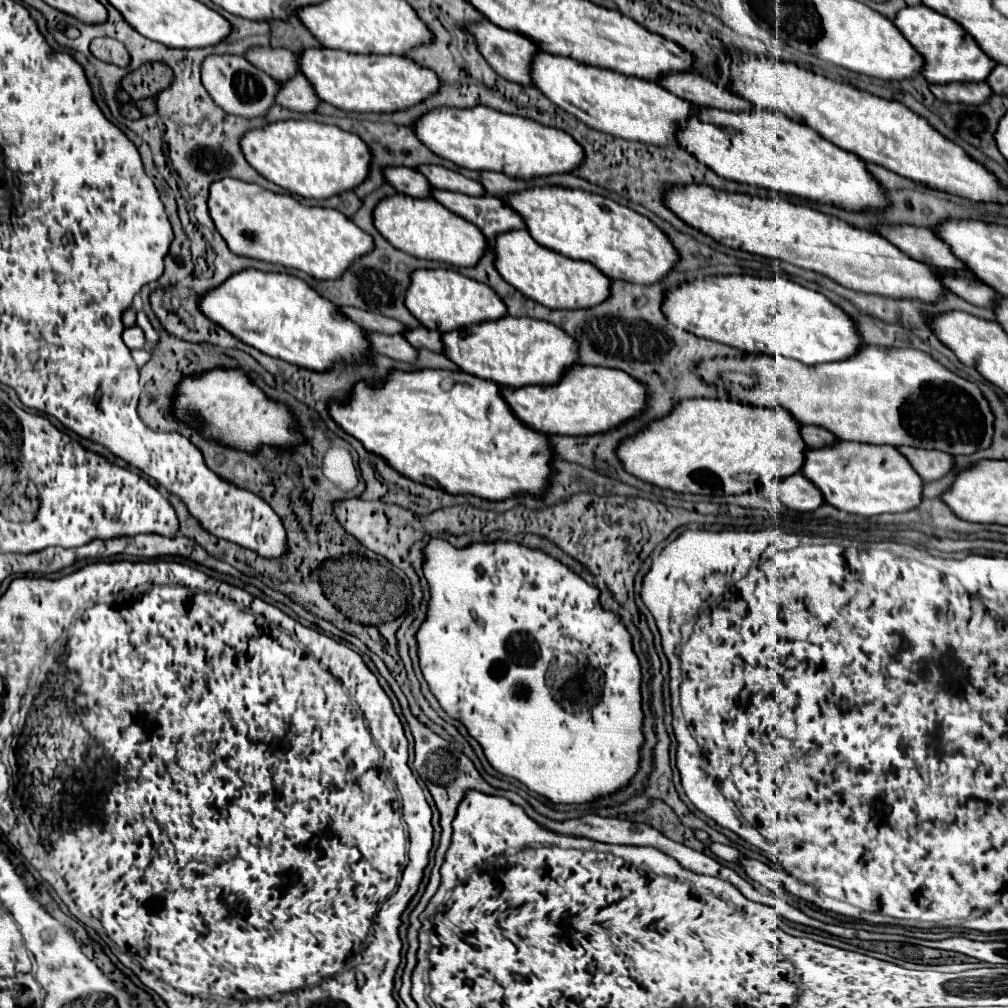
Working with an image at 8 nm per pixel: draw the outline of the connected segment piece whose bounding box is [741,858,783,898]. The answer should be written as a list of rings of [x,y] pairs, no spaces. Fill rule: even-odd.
[[[743,858],[741,860],[741,866],[745,868],[747,876],[755,882],[759,882],[761,886],[769,888],[771,892],[779,894],[783,898],[783,886],[781,886],[781,880],[779,880],[779,872],[759,860],[749,860],[749,858]]]

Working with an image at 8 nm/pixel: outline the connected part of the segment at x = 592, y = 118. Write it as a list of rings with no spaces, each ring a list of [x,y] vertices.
[[[537,52],[531,60],[531,82],[555,106],[577,116],[589,128],[619,136],[625,140],[639,140],[647,144],[675,146],[675,132],[695,106],[685,102],[651,80],[625,76],[613,70],[581,64],[571,58]]]

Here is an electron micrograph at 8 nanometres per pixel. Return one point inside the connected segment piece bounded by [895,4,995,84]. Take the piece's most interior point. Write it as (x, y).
(949, 54)

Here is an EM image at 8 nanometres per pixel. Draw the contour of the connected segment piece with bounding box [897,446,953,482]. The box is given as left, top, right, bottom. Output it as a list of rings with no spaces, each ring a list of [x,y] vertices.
[[[899,446],[897,450],[909,460],[913,470],[919,472],[923,482],[933,482],[933,480],[943,478],[953,466],[953,456],[947,456],[945,452],[907,448],[907,446]]]

